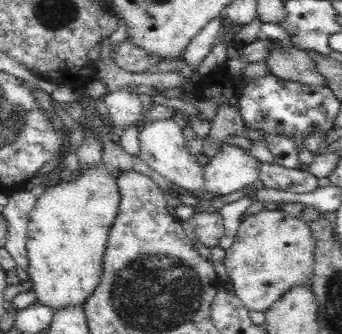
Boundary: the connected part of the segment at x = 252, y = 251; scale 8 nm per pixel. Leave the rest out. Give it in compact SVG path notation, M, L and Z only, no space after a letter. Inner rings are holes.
M273 207L241 221L234 243L226 250L223 262L234 283L236 299L248 312L265 312L281 295L301 283L310 283L313 275L314 242L308 225L284 216Z

